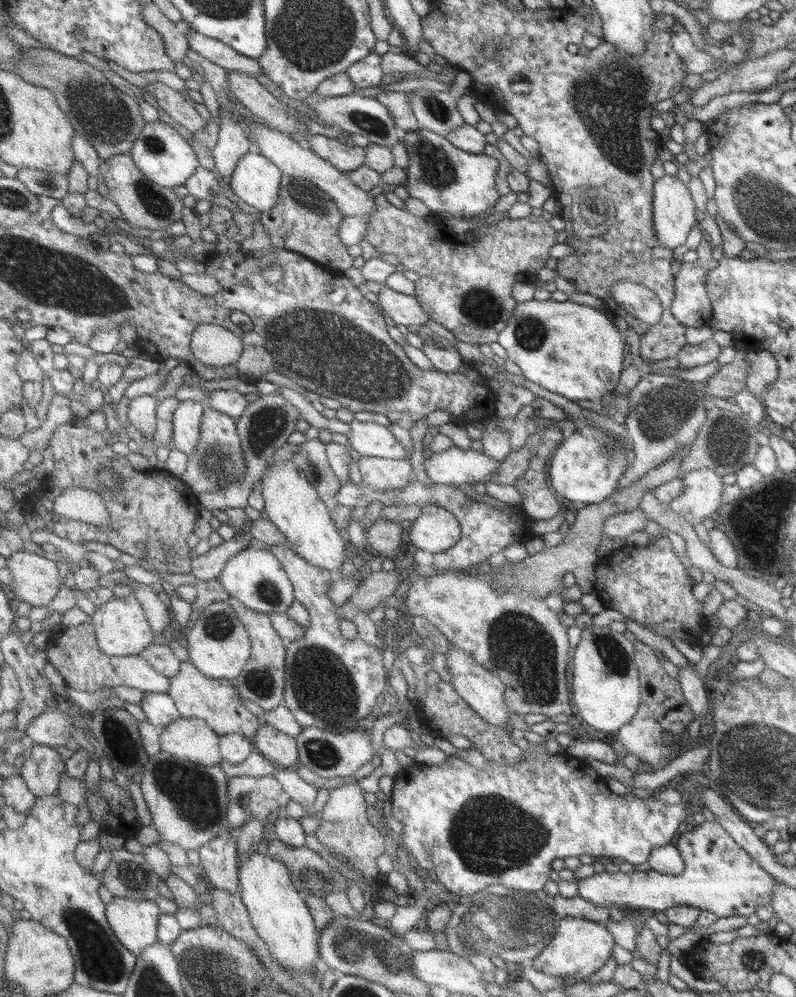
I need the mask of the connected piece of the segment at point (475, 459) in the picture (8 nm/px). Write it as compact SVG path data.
M458 446L433 453L424 461L427 478L436 484L460 486L460 484L484 483L485 478L498 471L501 461L491 458L484 451L463 450Z

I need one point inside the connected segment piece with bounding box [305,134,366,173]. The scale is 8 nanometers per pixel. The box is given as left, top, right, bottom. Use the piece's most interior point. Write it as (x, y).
(346, 158)

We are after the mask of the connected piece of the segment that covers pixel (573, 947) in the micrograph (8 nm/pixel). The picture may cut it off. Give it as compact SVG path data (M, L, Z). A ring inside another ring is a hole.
M565 918L553 927L551 940L531 961L533 969L547 976L560 979L573 977L575 981L583 981L601 968L611 956L612 941L604 924L597 924L584 919Z

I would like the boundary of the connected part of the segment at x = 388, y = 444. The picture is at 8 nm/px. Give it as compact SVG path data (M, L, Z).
M352 421L348 443L361 457L404 459L405 446L394 436L392 427L377 422Z

